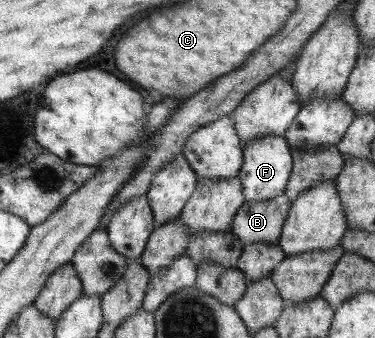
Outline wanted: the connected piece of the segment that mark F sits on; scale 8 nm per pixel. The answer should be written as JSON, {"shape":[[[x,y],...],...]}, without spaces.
{"shape":[[[273,134],[253,137],[246,146],[242,146],[242,163],[237,179],[241,183],[244,201],[271,199],[284,192],[292,169],[290,150],[283,136]]]}

